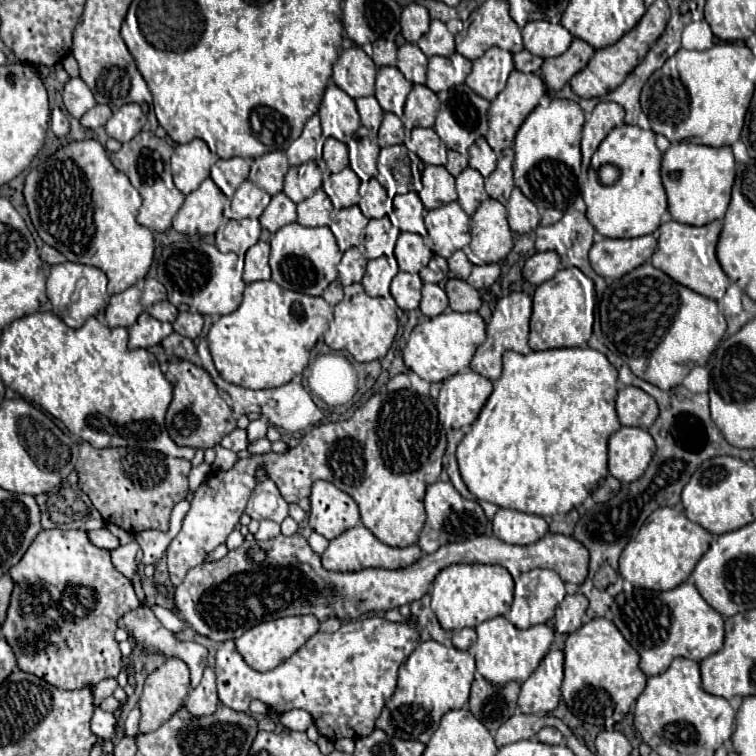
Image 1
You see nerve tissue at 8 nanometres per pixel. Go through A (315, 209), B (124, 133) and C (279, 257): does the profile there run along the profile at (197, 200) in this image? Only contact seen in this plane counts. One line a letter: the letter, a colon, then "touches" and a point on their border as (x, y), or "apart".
A: apart
B: apart
C: apart

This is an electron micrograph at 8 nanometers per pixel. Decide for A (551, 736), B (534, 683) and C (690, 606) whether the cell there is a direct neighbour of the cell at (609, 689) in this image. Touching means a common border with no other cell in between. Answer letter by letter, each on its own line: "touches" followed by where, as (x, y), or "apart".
A: apart
B: touches (563, 676)
C: touches (630, 646)

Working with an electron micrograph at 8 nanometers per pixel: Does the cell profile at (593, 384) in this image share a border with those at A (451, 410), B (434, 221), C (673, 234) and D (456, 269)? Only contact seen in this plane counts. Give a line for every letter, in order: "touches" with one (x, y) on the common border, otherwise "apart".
A: touches (482, 407)
B: apart
C: apart
D: apart

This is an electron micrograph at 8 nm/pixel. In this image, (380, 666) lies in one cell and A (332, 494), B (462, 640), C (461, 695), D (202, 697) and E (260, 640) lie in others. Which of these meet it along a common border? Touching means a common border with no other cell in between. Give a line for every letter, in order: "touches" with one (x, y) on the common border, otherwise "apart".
A: apart
B: apart
C: touches (396, 681)
D: touches (215, 683)
E: touches (278, 665)

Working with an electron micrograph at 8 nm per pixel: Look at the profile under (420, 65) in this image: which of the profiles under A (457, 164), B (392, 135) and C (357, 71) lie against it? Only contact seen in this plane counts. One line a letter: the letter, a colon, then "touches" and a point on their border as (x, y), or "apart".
A: apart
B: apart
C: apart

